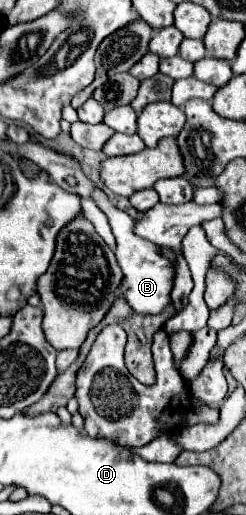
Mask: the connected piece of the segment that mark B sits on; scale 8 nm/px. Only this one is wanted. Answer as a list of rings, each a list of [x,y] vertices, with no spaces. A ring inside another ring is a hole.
[[[94,188],[94,192],[92,192],[90,198],[108,216],[112,232],[114,232],[116,242],[118,242],[116,258],[118,258],[118,264],[120,264],[120,268],[124,272],[124,280],[122,280],[122,284],[118,288],[118,296],[124,296],[128,300],[128,304],[136,312],[158,314],[170,302],[170,290],[174,286],[172,284],[172,266],[168,266],[168,260],[160,254],[160,250],[158,250],[156,244],[152,244],[148,240],[140,240],[140,236],[136,236],[132,232],[134,220],[126,212],[118,210],[100,188]]]

